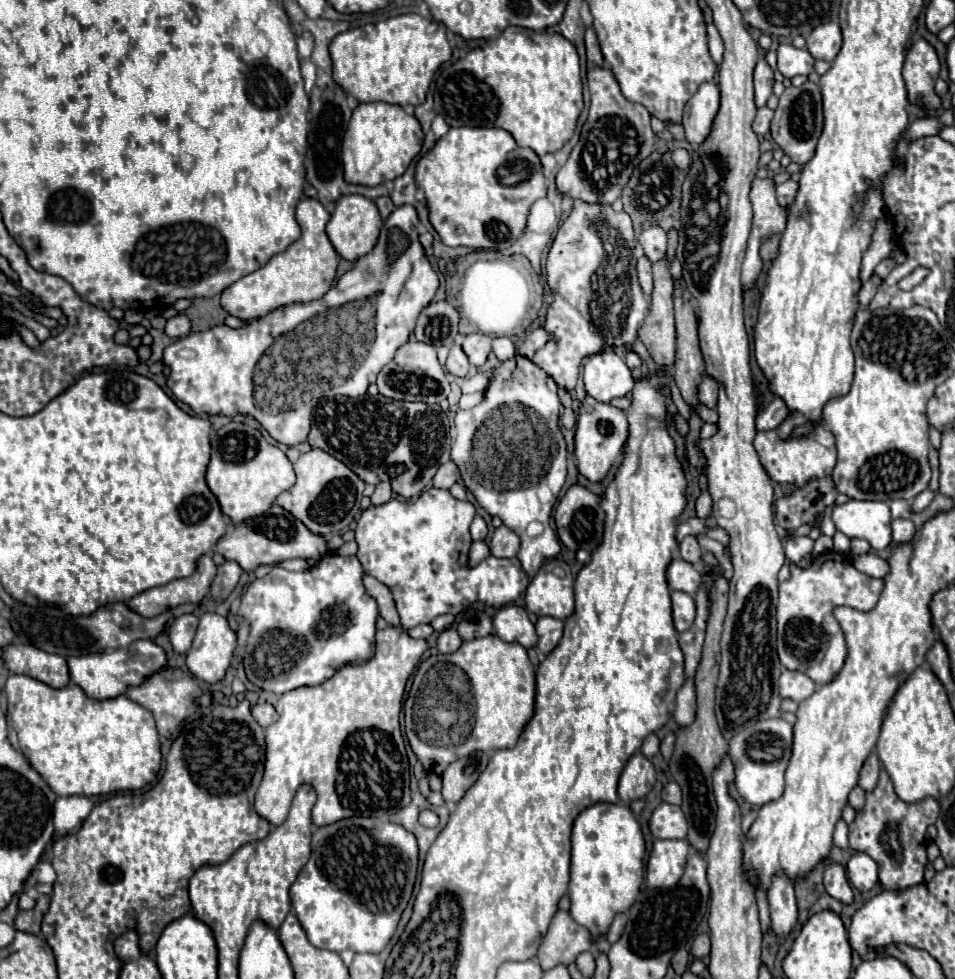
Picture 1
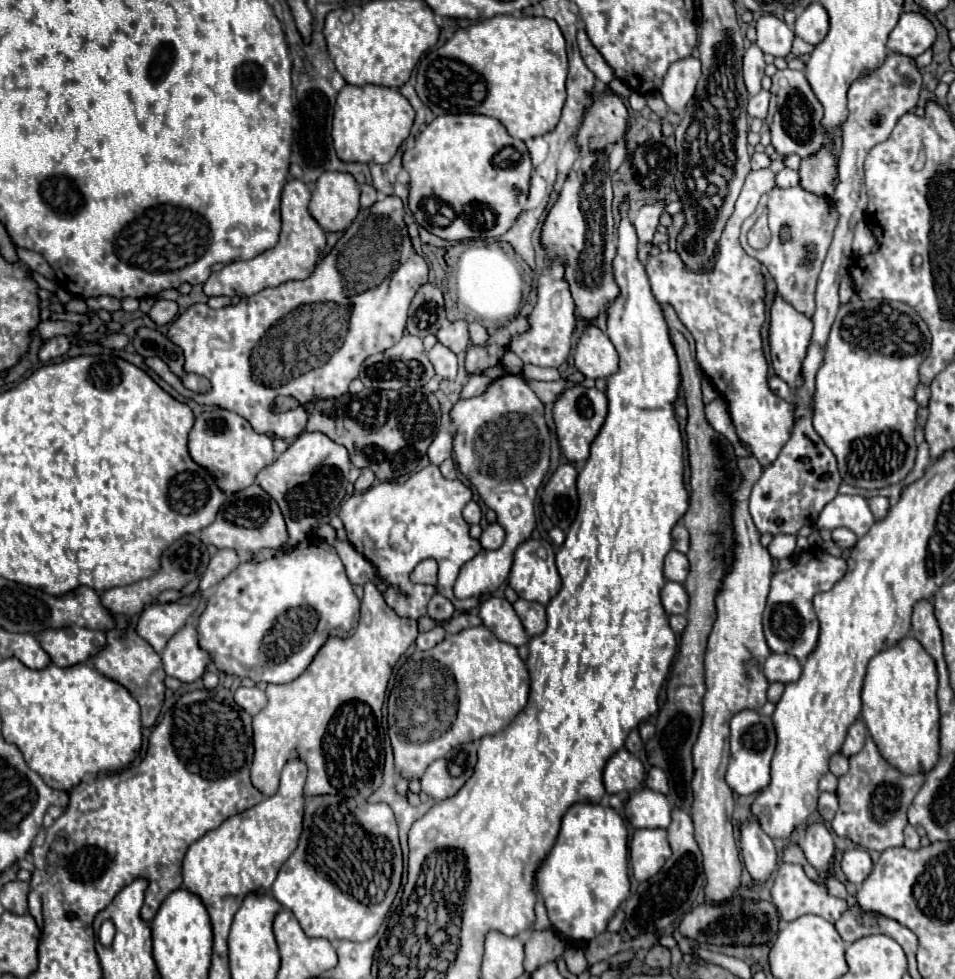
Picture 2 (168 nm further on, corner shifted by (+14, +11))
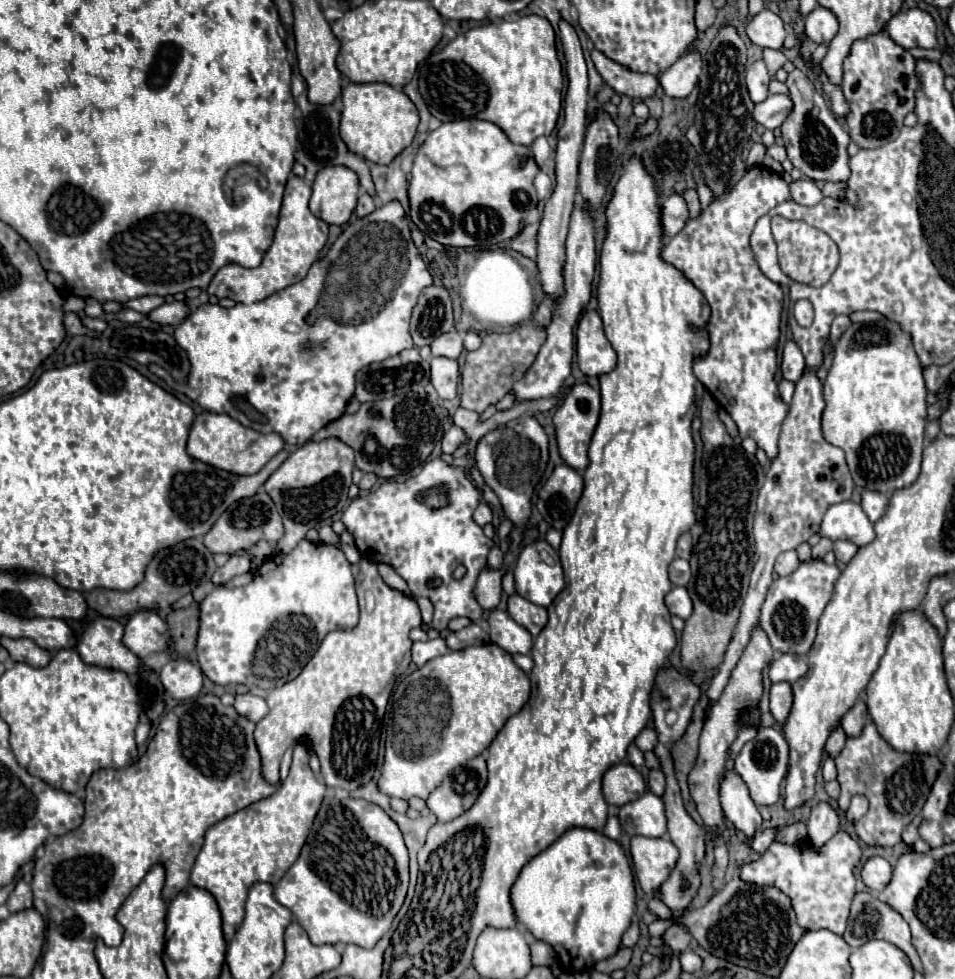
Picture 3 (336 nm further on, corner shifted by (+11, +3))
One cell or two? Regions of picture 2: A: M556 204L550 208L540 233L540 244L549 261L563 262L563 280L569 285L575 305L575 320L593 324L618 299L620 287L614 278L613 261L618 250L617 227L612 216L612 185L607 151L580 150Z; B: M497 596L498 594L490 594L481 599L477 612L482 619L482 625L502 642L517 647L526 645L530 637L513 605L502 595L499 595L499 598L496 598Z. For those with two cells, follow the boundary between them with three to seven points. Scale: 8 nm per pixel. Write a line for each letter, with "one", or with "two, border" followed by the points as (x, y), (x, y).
A: one
B: one

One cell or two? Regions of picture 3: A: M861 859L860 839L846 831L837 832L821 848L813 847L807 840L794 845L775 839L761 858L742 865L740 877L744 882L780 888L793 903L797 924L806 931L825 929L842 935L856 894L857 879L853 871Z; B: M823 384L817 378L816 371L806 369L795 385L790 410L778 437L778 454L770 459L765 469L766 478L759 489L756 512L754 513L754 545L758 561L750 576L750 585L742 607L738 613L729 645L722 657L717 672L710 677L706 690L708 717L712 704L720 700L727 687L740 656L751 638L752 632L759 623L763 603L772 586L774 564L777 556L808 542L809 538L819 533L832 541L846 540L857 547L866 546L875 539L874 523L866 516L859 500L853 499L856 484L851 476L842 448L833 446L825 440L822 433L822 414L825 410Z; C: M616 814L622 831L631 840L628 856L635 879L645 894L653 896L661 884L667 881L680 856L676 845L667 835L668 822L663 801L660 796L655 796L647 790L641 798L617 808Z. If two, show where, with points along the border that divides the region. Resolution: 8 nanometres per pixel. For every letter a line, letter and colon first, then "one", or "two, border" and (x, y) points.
A: one
B: two, border (852, 499), (834, 503), (824, 513), (818, 532)
C: two, border (666, 834), (659, 836), (635, 834), (629, 837)

